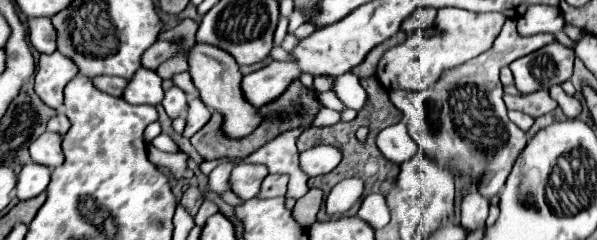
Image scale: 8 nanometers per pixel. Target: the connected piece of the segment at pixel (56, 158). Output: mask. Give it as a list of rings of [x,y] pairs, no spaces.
[[[44,132],[40,138],[36,138],[30,146],[30,156],[36,164],[44,164],[50,168],[56,168],[64,162],[64,154],[60,152],[62,136],[58,132]]]

